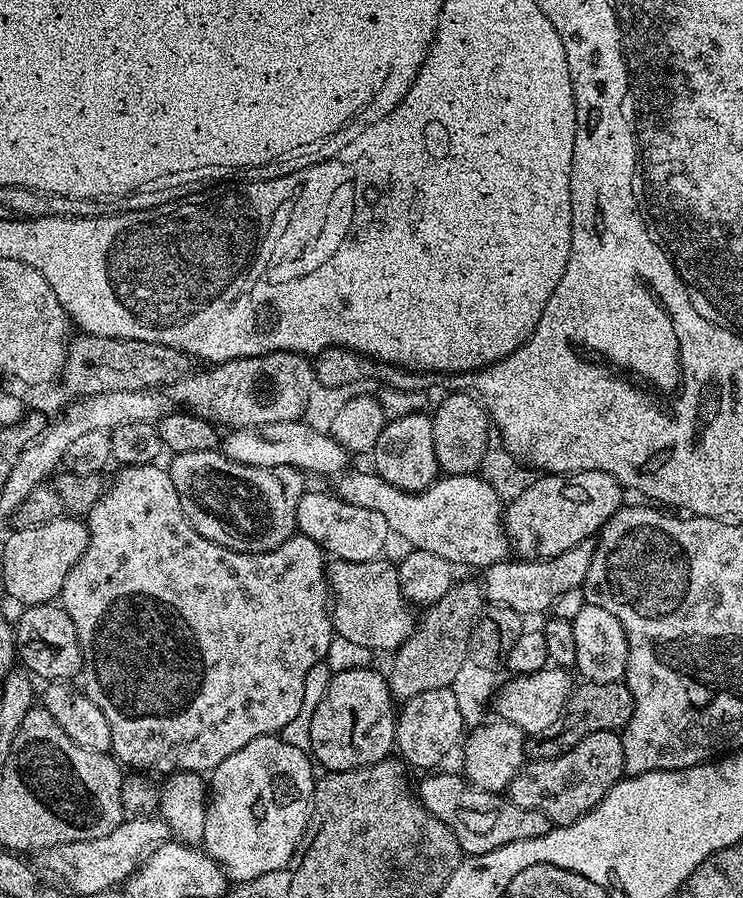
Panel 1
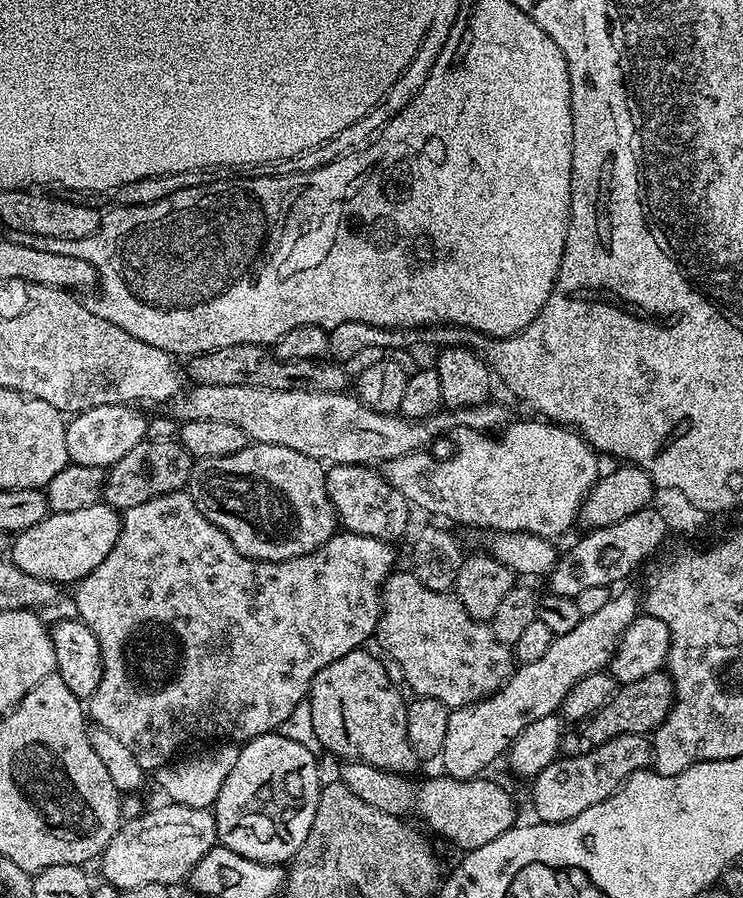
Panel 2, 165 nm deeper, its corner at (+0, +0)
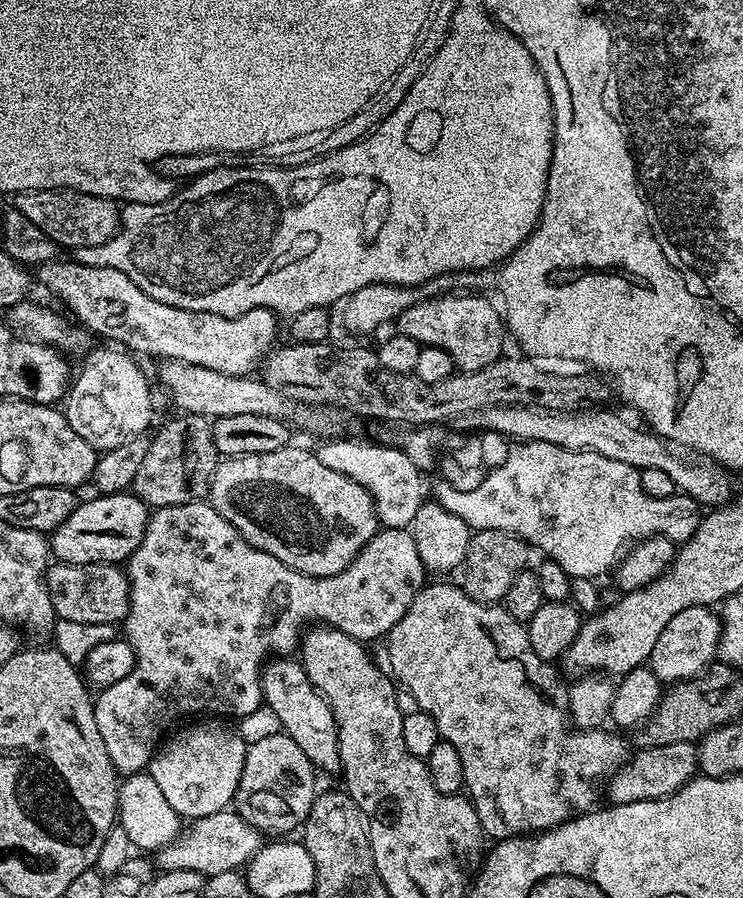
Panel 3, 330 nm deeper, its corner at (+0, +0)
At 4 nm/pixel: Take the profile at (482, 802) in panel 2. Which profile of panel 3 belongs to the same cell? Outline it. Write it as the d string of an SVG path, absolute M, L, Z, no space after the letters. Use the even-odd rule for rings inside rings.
M292 658L269 659L261 671L260 685L264 691L264 704L278 716L283 735L296 743L298 750L306 754L313 768L321 773L339 773L340 747L334 714L320 695L320 689L310 682L310 678L304 672L304 665Z

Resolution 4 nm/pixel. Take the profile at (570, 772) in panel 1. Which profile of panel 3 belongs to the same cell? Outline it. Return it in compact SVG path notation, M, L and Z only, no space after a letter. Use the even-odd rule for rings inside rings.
M674 742L674 746L658 746L633 751L621 768L606 780L609 801L612 804L629 804L661 800L686 786L698 772L698 748L695 743Z

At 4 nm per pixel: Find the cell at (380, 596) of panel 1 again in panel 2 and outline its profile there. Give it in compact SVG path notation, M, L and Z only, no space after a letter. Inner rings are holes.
M411 570L400 571L393 571L384 583L380 622L374 636L377 641L380 639L385 654L404 671L404 680L416 691L415 695L440 700L451 710L497 692L514 671L514 656L509 645L498 642L491 627L483 620L475 620L455 594L430 590L430 586L418 582Z

